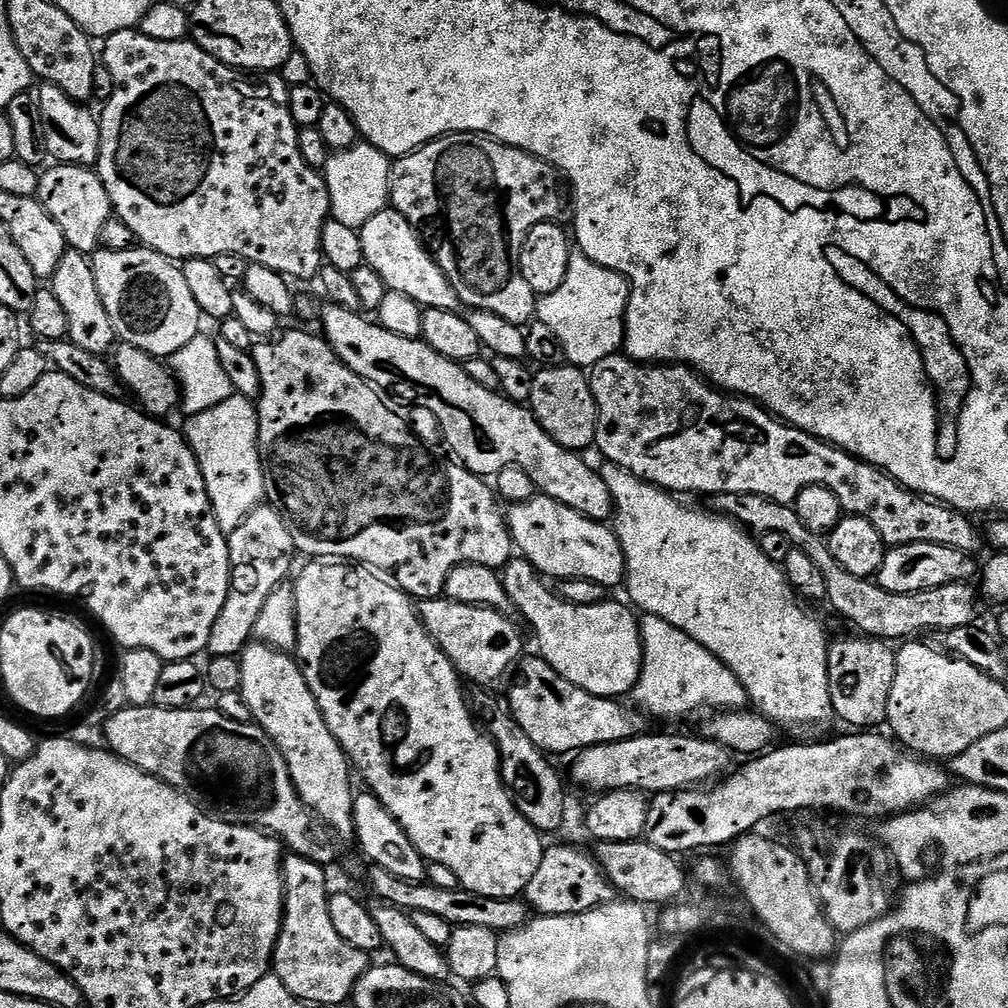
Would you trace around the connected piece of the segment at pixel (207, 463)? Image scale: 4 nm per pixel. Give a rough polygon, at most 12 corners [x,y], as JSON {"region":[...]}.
{"region":[[233,394],[182,428],[214,518],[266,496],[257,405]]}

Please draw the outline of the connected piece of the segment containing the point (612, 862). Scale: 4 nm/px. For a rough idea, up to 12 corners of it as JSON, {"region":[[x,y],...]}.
{"region":[[643,839],[597,843],[596,860],[631,903],[668,906],[688,880]]}

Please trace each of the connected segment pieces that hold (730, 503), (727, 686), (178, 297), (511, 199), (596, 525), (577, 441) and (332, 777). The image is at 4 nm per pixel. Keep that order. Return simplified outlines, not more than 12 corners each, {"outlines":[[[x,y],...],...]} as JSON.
{"outlines":[[[715,497],[757,537],[786,534],[818,565],[829,604],[865,637],[908,642],[981,619],[971,583],[890,594],[850,574],[791,504]],[[640,620],[630,696],[649,717],[744,710],[746,690],[706,646]],[[143,246],[90,259],[123,343],[170,358],[201,335],[173,261]],[[453,134],[390,204],[465,309],[533,323],[520,255],[561,219],[551,164]],[[543,494],[511,505],[515,551],[545,577],[625,583],[607,523]],[[575,366],[541,367],[528,399],[558,446],[596,442],[592,381]],[[249,643],[239,692],[302,802],[356,831],[354,772],[287,651]]]}

